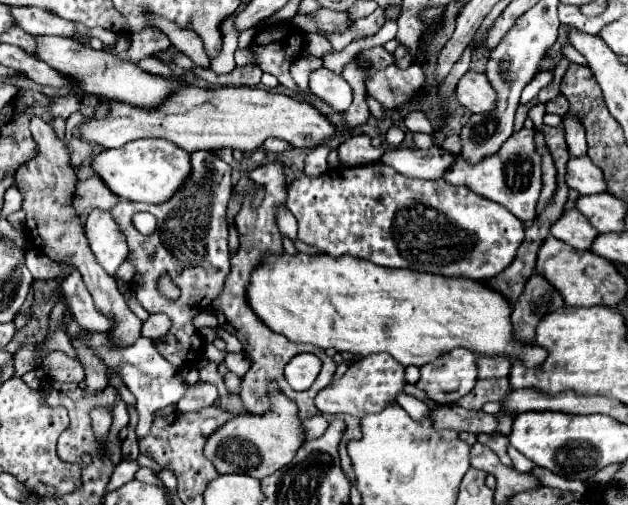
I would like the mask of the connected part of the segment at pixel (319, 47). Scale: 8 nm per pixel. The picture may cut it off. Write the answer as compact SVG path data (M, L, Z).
M307 34L305 40L307 40L305 48L307 48L307 52L313 54L313 56L319 56L319 58L321 58L321 54L325 54L325 52L331 50L331 44L327 42L327 38L323 38L323 36L319 36L319 34Z

